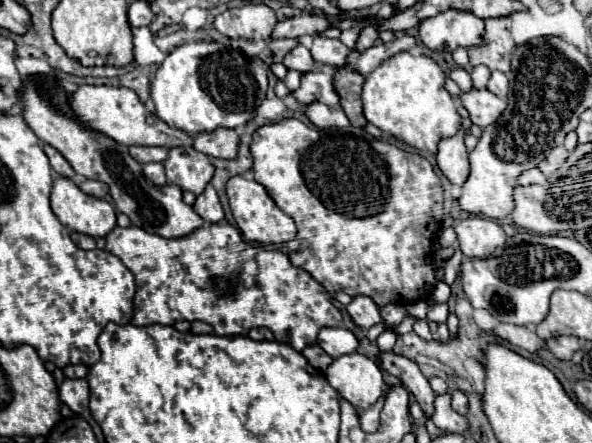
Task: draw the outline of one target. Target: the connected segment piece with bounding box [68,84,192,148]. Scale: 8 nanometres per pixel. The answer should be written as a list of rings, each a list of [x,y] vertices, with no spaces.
[[[84,84],[84,86],[78,86],[78,90],[68,96],[68,104],[70,104],[76,120],[80,120],[80,124],[84,124],[86,128],[100,132],[124,146],[172,148],[172,146],[188,146],[192,142],[192,136],[188,136],[182,130],[170,128],[156,114],[148,112],[144,108],[144,104],[140,102],[140,98],[136,96],[136,92],[130,88],[124,88],[124,86],[86,86]]]

